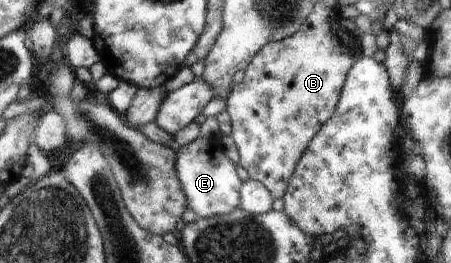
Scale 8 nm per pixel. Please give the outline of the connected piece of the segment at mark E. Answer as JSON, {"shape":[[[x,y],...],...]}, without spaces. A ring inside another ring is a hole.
{"shape":[[[199,136],[181,146],[177,152],[175,165],[178,180],[187,198],[187,206],[200,217],[228,215],[238,206],[238,190],[241,190],[242,182],[236,174],[236,166],[228,156],[216,154],[204,137]]]}

